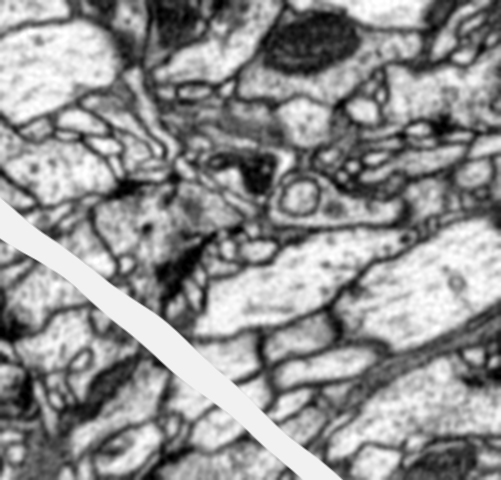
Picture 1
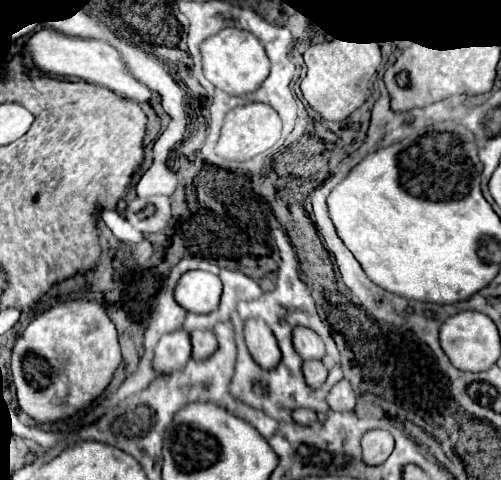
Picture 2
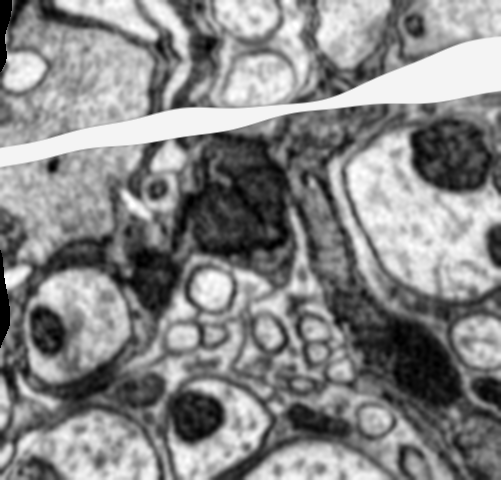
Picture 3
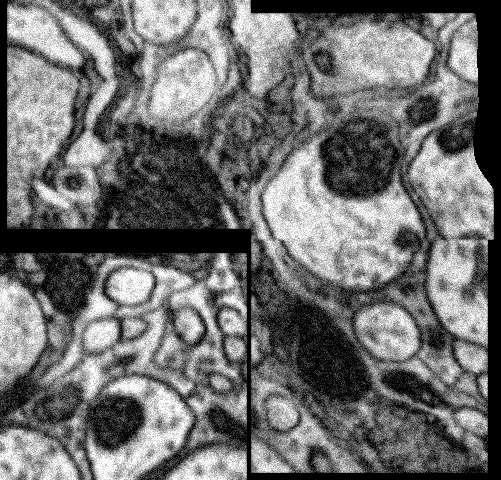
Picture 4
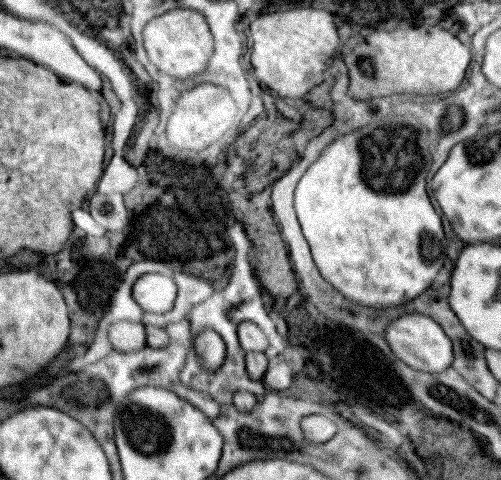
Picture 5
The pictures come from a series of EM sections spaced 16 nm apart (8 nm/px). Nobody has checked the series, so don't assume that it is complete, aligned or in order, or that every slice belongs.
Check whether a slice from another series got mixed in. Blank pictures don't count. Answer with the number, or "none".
1

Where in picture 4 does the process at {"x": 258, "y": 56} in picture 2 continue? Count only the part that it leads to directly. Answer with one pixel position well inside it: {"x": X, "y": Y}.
{"x": 164, "y": 11}

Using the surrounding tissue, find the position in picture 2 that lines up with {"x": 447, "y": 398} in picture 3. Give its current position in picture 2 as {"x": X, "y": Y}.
{"x": 442, "y": 407}

